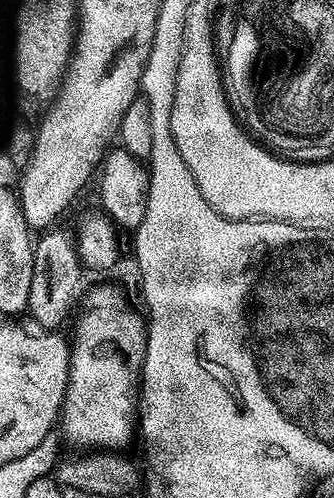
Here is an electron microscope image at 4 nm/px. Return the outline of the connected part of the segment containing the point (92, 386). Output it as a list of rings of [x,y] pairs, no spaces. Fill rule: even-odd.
[[[97,286],[93,291],[86,293],[83,298],[85,300],[86,310],[81,315],[76,315],[77,323],[73,326],[73,340],[69,347],[69,379],[65,388],[65,399],[61,404],[61,416],[59,419],[59,430],[63,435],[64,441],[70,442],[73,446],[82,446],[85,452],[121,452],[124,446],[128,444],[132,438],[135,438],[135,427],[139,422],[139,387],[141,385],[141,369],[145,363],[145,349],[147,348],[147,329],[146,319],[143,317],[142,311],[132,306],[125,299],[125,294],[117,286]]]

